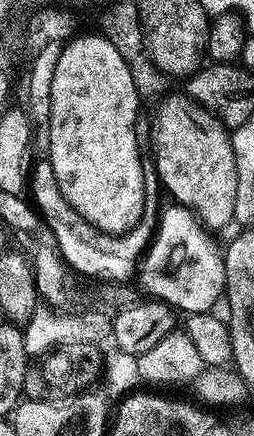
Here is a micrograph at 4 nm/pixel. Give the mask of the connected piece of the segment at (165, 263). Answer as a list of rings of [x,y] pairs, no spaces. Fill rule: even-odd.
[[[173,207],[161,209],[154,239],[141,259],[140,278],[146,287],[145,295],[164,301],[182,314],[209,312],[224,292],[223,253],[210,241],[211,233],[189,208]]]

